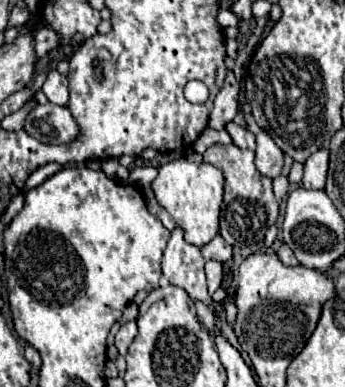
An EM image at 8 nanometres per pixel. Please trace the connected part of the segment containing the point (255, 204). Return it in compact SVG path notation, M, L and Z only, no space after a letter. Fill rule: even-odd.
M236 144L228 146L210 146L204 152L204 162L220 168L224 172L224 220L228 222L228 232L230 236L224 236L226 242L232 246L250 246L258 248L264 242L266 230L276 224L278 218L278 202L272 194L272 180L262 176L256 166L254 166L254 152L242 150Z

